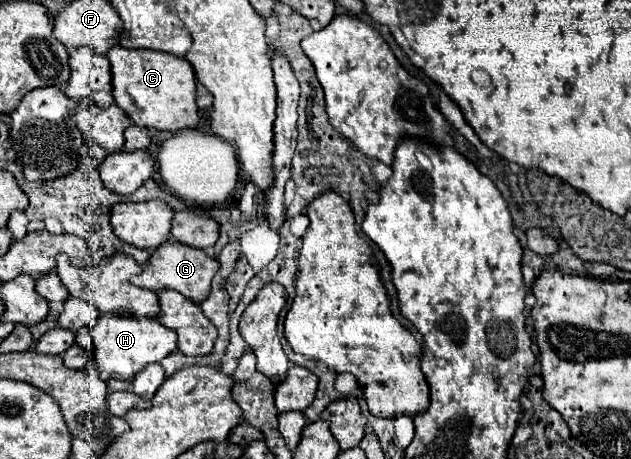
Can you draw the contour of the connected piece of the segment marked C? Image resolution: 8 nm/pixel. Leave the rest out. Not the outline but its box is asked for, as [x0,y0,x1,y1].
[107,46,199,132]

